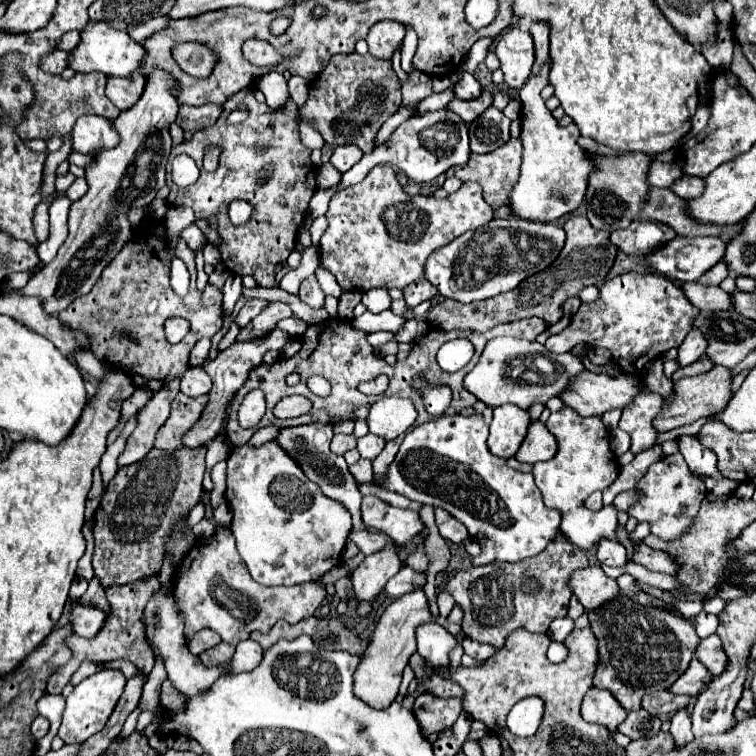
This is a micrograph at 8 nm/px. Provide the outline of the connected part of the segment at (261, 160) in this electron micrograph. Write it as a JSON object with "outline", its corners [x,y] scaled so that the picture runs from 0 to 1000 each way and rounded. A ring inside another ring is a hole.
{"outline":[[[323,116],[307,124],[294,143],[296,146],[291,151],[291,159],[286,159],[280,169],[265,172],[254,180],[251,188],[241,188],[228,196],[228,206],[246,201],[259,212],[259,217],[267,217],[270,196],[275,196],[275,190],[286,190],[294,198],[288,222],[283,228],[267,225],[262,241],[246,249],[233,246],[222,228],[222,267],[228,272],[251,272],[259,288],[275,288],[278,283],[286,283],[288,310],[296,317],[296,325],[291,325],[296,349],[310,362],[331,362],[339,368],[341,378],[357,381],[362,378],[365,349],[378,347],[392,325],[394,302],[405,288],[407,267],[418,254],[418,222],[410,217],[410,198],[397,190],[392,159],[394,140],[386,135],[386,130],[376,143],[370,143],[370,148],[360,148],[354,138],[344,138],[336,130],[333,116]],[[315,138],[328,140],[331,153],[320,164],[302,167],[299,156]],[[312,262],[333,267],[339,280],[328,296],[310,302],[302,288],[302,270]]]}

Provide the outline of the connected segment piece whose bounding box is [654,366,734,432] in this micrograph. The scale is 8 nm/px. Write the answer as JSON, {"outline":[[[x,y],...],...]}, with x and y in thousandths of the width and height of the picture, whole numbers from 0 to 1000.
{"outline":[[[944,484],[942,489],[937,489],[926,497],[902,500],[899,505],[892,505],[894,524],[884,526],[884,537],[865,556],[870,571],[881,571],[881,569],[902,563],[902,561],[915,561],[915,558],[921,558],[931,550],[955,545],[963,537],[966,526],[968,526],[968,500],[971,500],[971,495],[963,487]]]}

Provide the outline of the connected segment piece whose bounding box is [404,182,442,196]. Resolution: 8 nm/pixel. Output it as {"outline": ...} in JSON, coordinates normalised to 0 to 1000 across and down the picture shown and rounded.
{"outline":[[[540,241],[540,243],[534,246],[534,254],[537,254],[537,257],[542,257],[542,259],[548,259],[548,257],[563,257],[563,259],[566,259],[566,257],[571,257],[574,251],[579,251],[582,249],[585,247],[569,246],[569,243],[566,243],[566,246],[556,246],[556,243],[545,243],[545,241]]]}

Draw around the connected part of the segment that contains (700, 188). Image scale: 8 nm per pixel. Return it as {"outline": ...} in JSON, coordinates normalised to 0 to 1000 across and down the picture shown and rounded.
{"outline":[[[905,233],[905,235],[899,235],[899,238],[894,238],[889,243],[889,251],[897,259],[905,259],[905,262],[915,265],[915,262],[931,257],[931,238],[929,235],[918,235],[918,233]]]}

